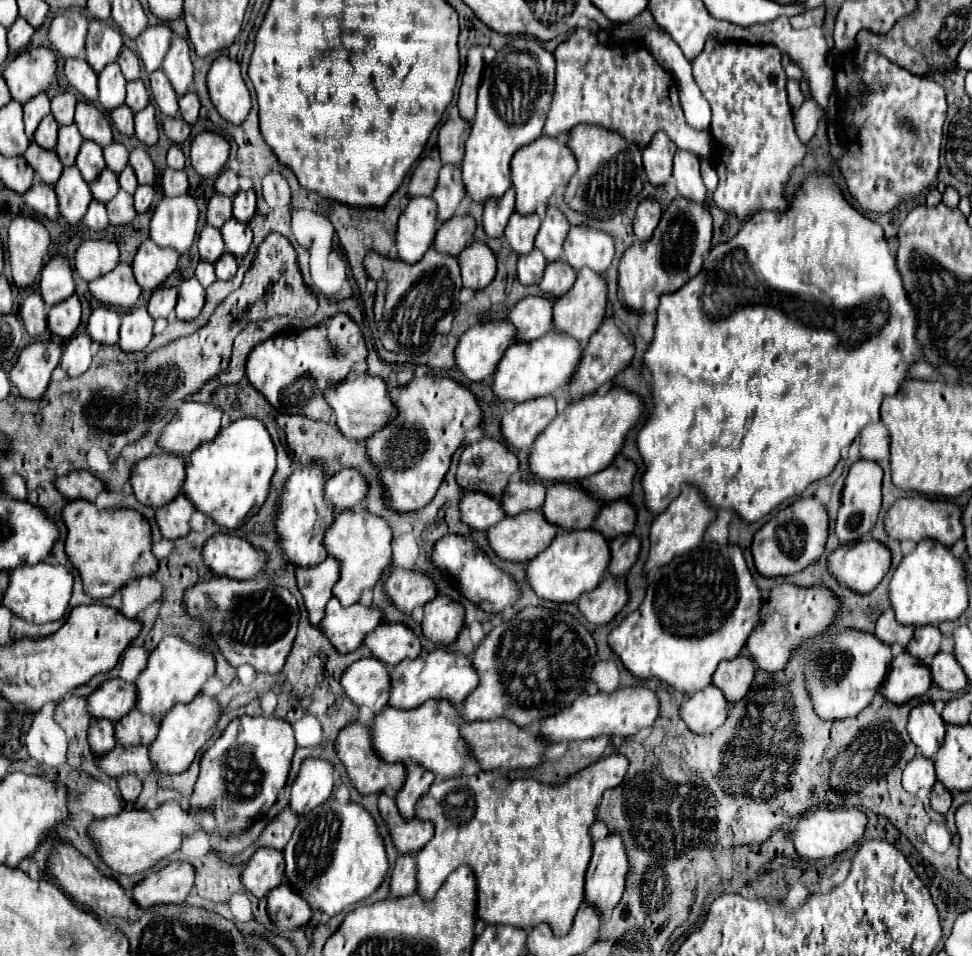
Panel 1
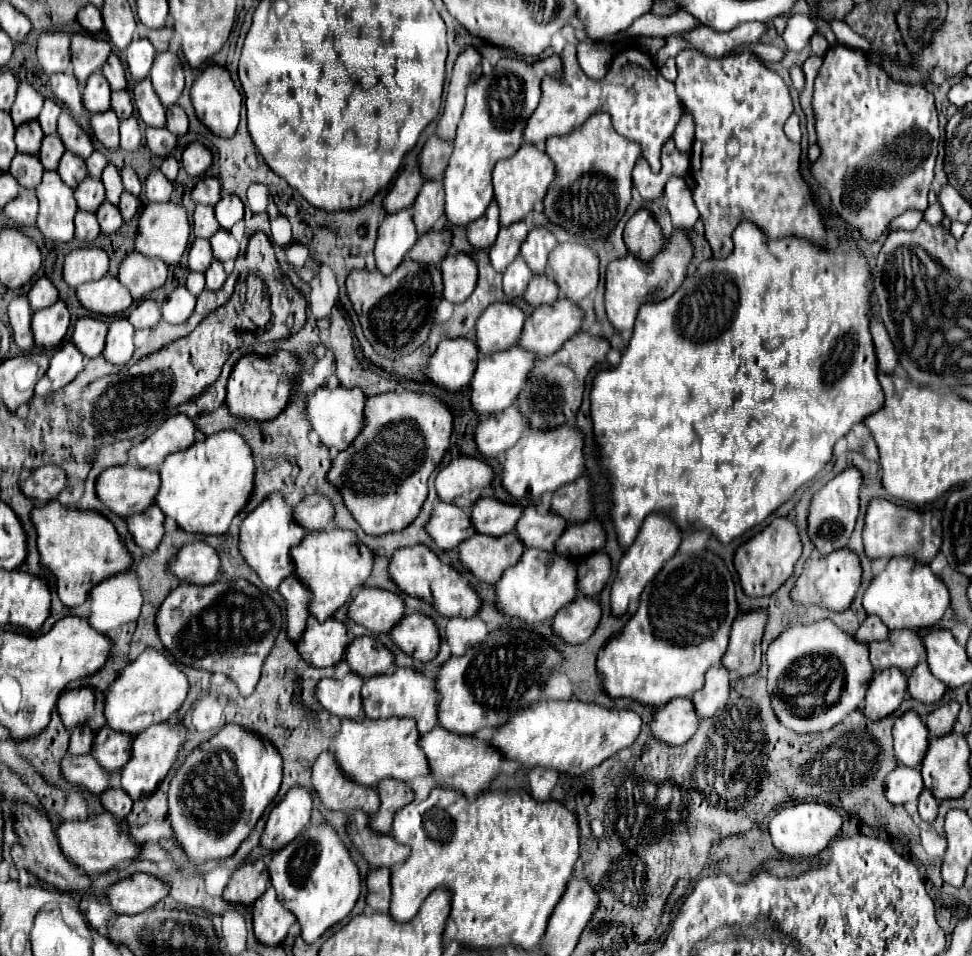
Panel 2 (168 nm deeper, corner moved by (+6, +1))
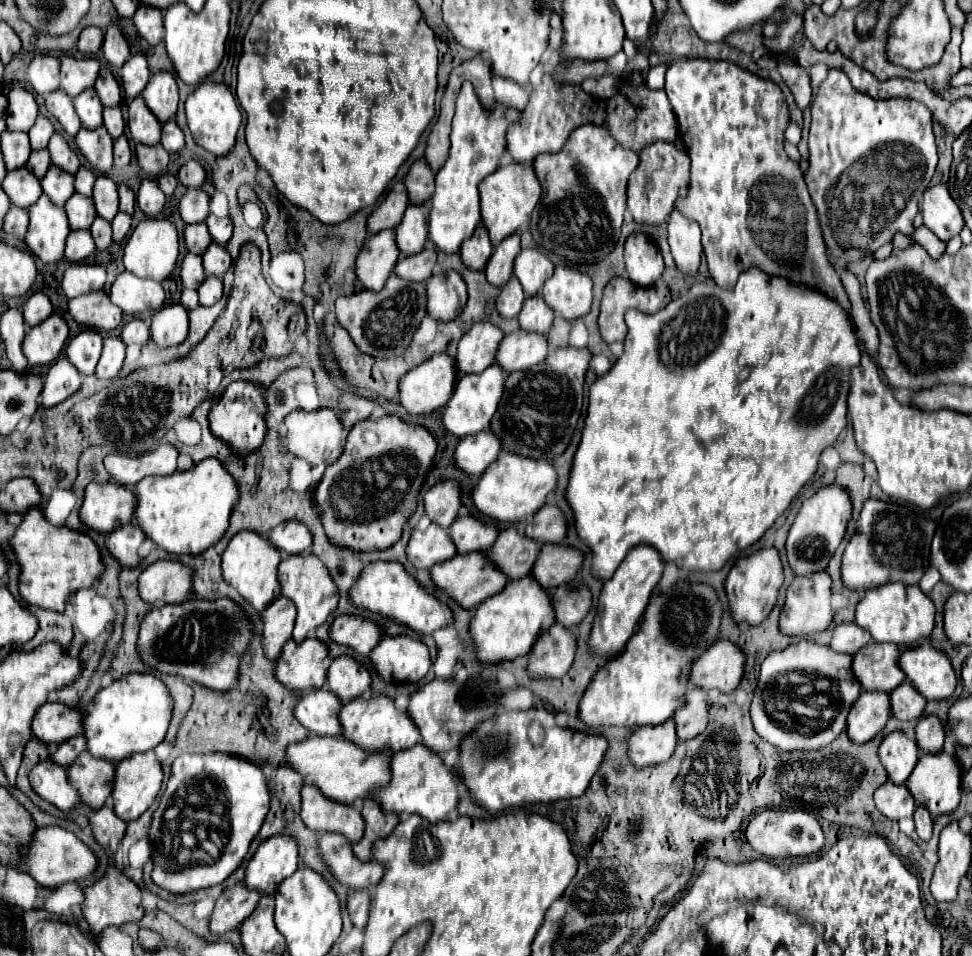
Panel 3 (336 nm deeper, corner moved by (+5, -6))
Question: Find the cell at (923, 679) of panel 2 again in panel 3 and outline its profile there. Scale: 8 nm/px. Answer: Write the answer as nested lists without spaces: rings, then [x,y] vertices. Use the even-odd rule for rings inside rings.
[[[904,680],[894,692],[890,692],[890,710],[896,720],[916,720],[922,716],[926,700],[914,690],[914,686]]]

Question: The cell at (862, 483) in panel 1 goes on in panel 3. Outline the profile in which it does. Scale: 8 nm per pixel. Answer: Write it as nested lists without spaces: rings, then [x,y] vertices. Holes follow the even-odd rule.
[[[836,484],[820,488],[812,498],[808,498],[802,504],[786,538],[786,556],[794,574],[806,576],[822,572],[828,566],[828,560],[832,558],[834,550],[838,548],[838,544],[846,534],[846,524],[850,520],[850,514],[852,514],[850,496]]]

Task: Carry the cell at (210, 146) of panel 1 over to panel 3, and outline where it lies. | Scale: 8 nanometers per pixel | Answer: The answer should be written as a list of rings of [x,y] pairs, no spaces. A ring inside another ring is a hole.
[[[190,160],[178,170],[178,182],[186,188],[200,188],[204,182],[204,176],[206,172],[198,160]]]

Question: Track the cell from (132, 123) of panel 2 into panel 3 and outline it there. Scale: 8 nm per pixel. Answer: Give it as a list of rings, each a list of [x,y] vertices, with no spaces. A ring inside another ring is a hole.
[[[120,136],[118,140],[114,140],[114,166],[116,168],[124,168],[130,164],[130,144],[126,136]]]

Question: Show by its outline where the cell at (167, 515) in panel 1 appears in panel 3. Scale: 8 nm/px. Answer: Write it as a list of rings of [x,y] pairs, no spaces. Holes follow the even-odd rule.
[[[128,524],[122,528],[116,528],[114,532],[106,534],[106,550],[110,556],[120,562],[120,566],[138,566],[138,546],[146,540],[144,532],[140,532],[138,526]]]

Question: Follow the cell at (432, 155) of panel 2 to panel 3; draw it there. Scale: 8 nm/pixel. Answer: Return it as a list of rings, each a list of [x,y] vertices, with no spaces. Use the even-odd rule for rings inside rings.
[[[420,158],[412,164],[410,172],[404,178],[408,196],[410,196],[410,204],[424,204],[430,200],[432,192],[434,192],[434,172],[428,168],[426,160]]]

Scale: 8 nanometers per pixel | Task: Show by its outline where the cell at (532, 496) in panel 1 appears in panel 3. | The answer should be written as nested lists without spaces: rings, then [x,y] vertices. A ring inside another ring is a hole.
[[[466,514],[454,520],[448,528],[450,538],[454,540],[456,554],[470,554],[470,552],[486,552],[492,548],[498,530],[490,524],[482,524],[478,518]]]

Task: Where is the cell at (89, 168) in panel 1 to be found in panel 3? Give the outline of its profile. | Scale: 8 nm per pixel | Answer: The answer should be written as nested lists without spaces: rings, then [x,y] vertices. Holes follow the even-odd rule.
[[[50,166],[46,176],[40,178],[40,186],[52,204],[64,206],[66,200],[74,194],[74,176],[68,172],[60,172],[60,168]]]

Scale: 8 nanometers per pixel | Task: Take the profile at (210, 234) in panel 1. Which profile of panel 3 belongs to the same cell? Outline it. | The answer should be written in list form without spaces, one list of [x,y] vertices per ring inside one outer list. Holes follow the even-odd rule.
[[[186,254],[186,258],[180,264],[180,278],[184,288],[198,288],[204,280],[204,268],[202,268],[202,256],[198,254]]]

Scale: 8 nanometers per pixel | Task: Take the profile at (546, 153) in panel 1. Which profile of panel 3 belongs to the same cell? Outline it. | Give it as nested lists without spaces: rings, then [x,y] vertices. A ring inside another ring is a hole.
[[[516,162],[502,166],[502,168],[498,168],[498,172],[486,176],[486,180],[482,180],[478,190],[480,190],[480,200],[482,200],[482,204],[480,204],[482,224],[486,226],[490,242],[494,246],[498,246],[506,236],[514,234],[522,224],[528,224],[530,214],[542,194],[534,168],[530,164],[516,164]]]

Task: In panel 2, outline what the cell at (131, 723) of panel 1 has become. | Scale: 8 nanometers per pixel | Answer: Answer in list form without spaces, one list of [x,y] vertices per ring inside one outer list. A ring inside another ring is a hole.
[[[99,729],[95,735],[91,755],[99,761],[99,765],[111,773],[121,771],[125,761],[129,759],[129,745],[133,745],[133,737],[125,737],[125,733],[113,733],[113,729]]]

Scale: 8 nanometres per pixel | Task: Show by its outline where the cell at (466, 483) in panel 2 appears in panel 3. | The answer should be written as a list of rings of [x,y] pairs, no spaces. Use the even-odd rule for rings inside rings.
[[[438,482],[424,494],[424,514],[438,524],[448,528],[460,510],[460,488],[454,482]]]

